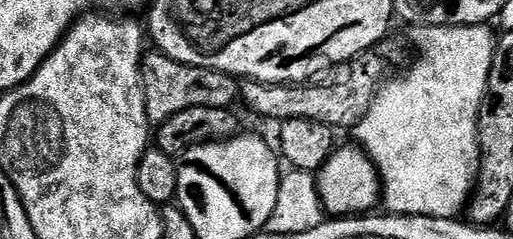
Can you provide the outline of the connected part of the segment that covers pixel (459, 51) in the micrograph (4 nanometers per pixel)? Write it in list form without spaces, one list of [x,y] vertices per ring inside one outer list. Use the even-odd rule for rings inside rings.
[[[417,26],[412,35],[412,43],[420,47],[420,56],[412,63],[412,68],[405,75],[389,78],[372,99],[370,109],[354,128],[355,142],[363,147],[372,158],[376,172],[380,174],[382,203],[393,215],[421,215],[431,219],[456,219],[459,211],[469,206],[476,185],[476,173],[480,166],[480,106],[484,104],[484,94],[488,88],[488,78],[492,68],[492,58],[496,52],[497,36],[492,36],[491,26],[478,27],[422,27]]]

